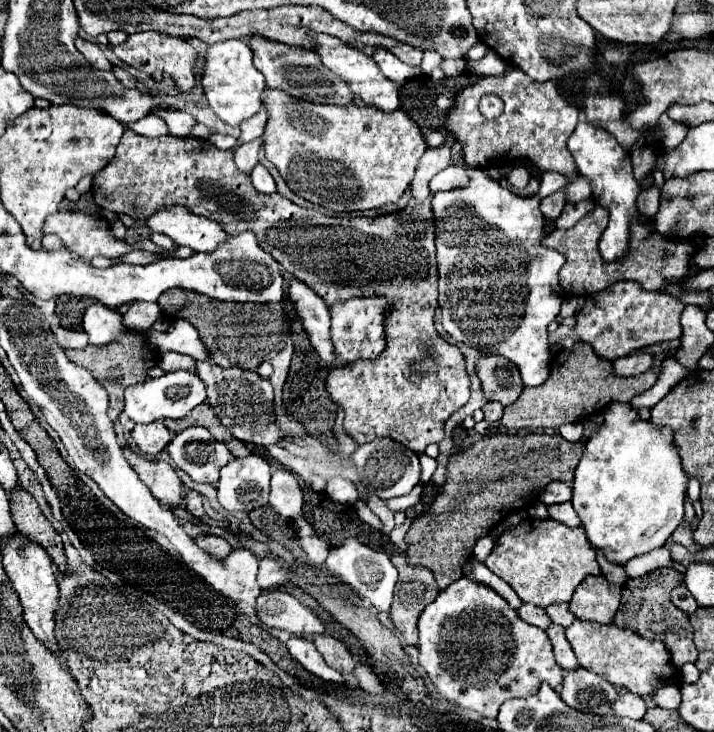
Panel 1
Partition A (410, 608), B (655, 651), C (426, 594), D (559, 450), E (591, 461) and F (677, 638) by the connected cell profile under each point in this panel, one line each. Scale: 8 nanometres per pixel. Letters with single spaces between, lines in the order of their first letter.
A C
B
D
E
F

